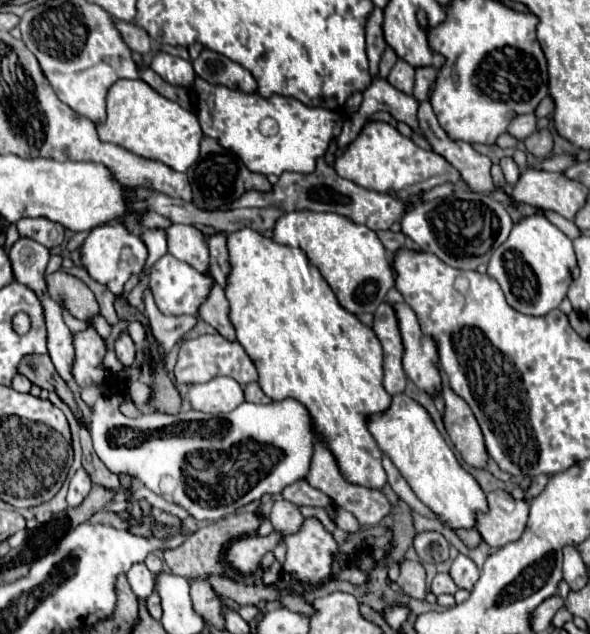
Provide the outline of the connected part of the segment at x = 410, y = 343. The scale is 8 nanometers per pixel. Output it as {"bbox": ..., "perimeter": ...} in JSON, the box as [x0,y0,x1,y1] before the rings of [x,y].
{"bbox":[394,303,442,395],"perimeter":[[[394,303],[394,311],[398,313],[398,329],[402,335],[402,345],[404,345],[402,363],[404,363],[406,375],[422,391],[430,395],[436,389],[440,391],[442,381],[436,369],[436,361],[438,361],[436,343],[422,333],[414,311],[406,303]]]}

